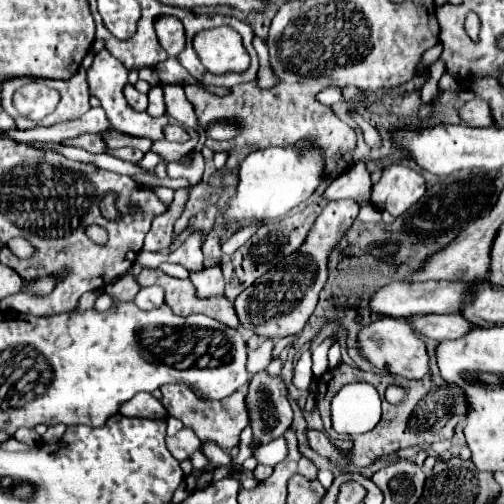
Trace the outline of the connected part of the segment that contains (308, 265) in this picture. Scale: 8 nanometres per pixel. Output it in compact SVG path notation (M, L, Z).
M330 201L316 219L300 249L284 257L278 267L270 269L236 297L234 307L240 317L240 327L254 329L260 337L286 337L300 333L318 303L320 289L328 279L328 255L352 227L358 211L360 205L356 201Z

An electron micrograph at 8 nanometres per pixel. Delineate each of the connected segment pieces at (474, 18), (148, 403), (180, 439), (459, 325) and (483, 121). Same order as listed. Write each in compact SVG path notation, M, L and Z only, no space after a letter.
M472 11L467 14L465 20L465 30L473 42L478 41L480 32L480 20L478 16Z
M138 393L128 403L120 407L120 413L126 417L146 417L146 419L168 419L164 405L150 393Z
M182 429L180 433L176 433L174 437L168 437L168 451L178 459L178 461L184 461L188 459L198 447L200 447L200 439L196 439L194 431L190 429Z
M452 313L452 315L418 315L412 319L414 327L436 341L444 341L444 339L460 339L464 337L474 323L468 323L468 319L464 319L460 313Z
M480 97L468 101L460 109L460 115L462 115L464 123L472 125L472 127L488 127L488 125L492 125L492 111L490 111L488 103L484 103L484 99L480 99Z

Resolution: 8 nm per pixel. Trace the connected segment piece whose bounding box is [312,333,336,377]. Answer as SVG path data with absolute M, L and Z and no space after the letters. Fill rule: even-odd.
M336 333L326 337L320 345L316 345L312 349L312 359L314 359L314 365L312 365L312 371L316 377L320 377L326 369L328 369L328 349L332 347L332 343L336 341Z

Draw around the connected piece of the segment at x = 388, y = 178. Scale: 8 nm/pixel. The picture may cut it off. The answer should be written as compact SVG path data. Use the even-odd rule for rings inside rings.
M392 163L382 171L382 177L372 187L372 203L394 217L404 215L427 188L424 177L404 164Z

